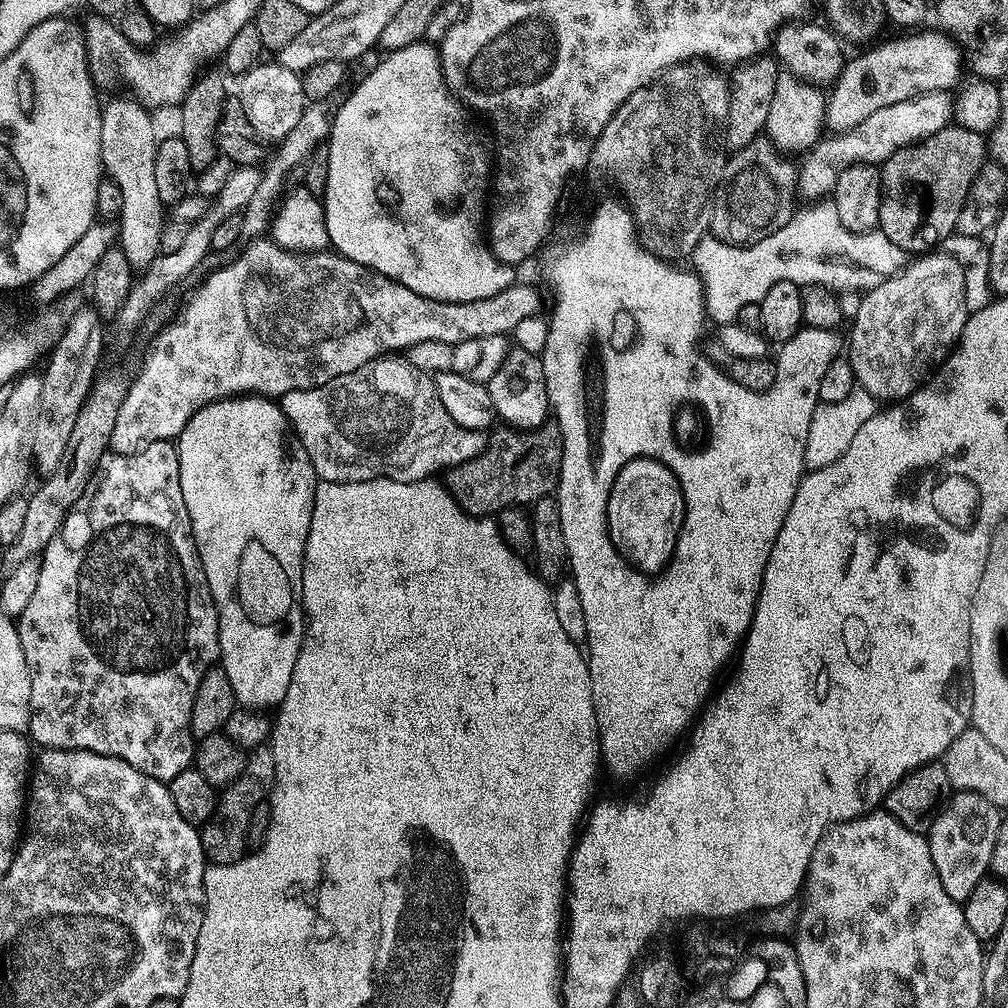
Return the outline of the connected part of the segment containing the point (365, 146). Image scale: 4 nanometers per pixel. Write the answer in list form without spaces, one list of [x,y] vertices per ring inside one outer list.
[[[431,43],[411,44],[402,50],[394,50],[383,57],[385,60],[349,94],[337,107],[336,116],[332,120],[332,132],[326,143],[330,148],[329,173],[326,177],[324,205],[324,221],[328,231],[328,243],[339,255],[347,260],[358,262],[410,290],[414,294],[422,294],[426,298],[434,298],[442,302],[474,302],[478,298],[494,298],[494,294],[502,294],[510,285],[517,283],[517,269],[504,264],[492,253],[486,239],[486,204],[484,195],[490,192],[490,152],[484,149],[484,140],[478,129],[472,125],[469,109],[461,104],[448,85],[444,82],[444,72],[440,68],[439,51]]]

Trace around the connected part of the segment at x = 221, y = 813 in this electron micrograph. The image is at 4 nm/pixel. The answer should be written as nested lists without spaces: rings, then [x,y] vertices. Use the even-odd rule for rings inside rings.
[[[271,747],[253,748],[247,753],[244,772],[233,784],[227,785],[219,793],[214,814],[199,829],[205,861],[213,864],[233,864],[243,860],[248,848],[248,827],[256,805],[271,793],[276,777],[274,754]]]

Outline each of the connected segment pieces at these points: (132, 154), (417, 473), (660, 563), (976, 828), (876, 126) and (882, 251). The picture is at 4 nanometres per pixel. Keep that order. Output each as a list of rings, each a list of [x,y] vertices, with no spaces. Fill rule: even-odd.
[[[112,98],[112,100],[103,105],[100,117],[102,118],[102,142],[100,143],[100,162],[103,171],[107,174],[109,179],[115,181],[120,188],[120,197],[122,198],[122,210],[118,217],[118,247],[125,252],[126,261],[129,262],[133,270],[143,270],[150,266],[150,262],[154,262],[154,258],[160,255],[160,239],[162,238],[162,230],[166,223],[166,205],[162,202],[162,198],[158,198],[158,189],[154,182],[154,158],[156,157],[156,146],[158,143],[158,135],[156,136],[156,128],[152,125],[153,113],[144,105],[139,104],[134,98],[127,98],[128,100],[116,100],[120,98]]]
[[[396,354],[381,356],[317,388],[288,392],[279,397],[278,403],[286,414],[288,427],[296,433],[306,454],[310,454],[310,462],[320,480],[349,484],[384,476],[394,482],[418,482],[465,464],[486,446],[483,431],[458,426],[458,422],[446,414],[446,406],[442,406],[442,398],[438,398],[435,379]]]
[[[628,456],[616,468],[612,484],[608,484],[608,496],[604,496],[604,536],[608,536],[608,548],[616,552],[616,560],[627,562],[630,570],[647,577],[651,584],[664,585],[668,577],[668,550],[680,522],[678,482],[659,463],[636,459]]]
[[[957,791],[928,827],[926,839],[930,858],[934,858],[938,878],[942,878],[942,886],[950,898],[961,902],[970,898],[974,886],[989,875],[990,854],[994,854],[994,838],[1001,819],[1001,809],[995,808],[986,798],[976,792]]]
[[[927,92],[906,102],[894,102],[894,106],[882,106],[882,110],[874,110],[866,122],[858,122],[858,126],[850,130],[825,135],[803,157],[804,165],[799,165],[799,195],[805,196],[808,202],[819,201],[835,189],[838,178],[846,169],[856,164],[883,165],[899,148],[917,144],[922,138],[930,138],[930,134],[949,127],[953,102],[948,92]]]
[[[824,200],[815,204],[807,205],[806,209],[800,209],[793,213],[790,222],[776,230],[774,234],[766,238],[756,240],[756,264],[760,264],[760,288],[764,291],[770,290],[770,286],[778,282],[790,281],[798,285],[818,284],[826,285],[835,292],[842,290],[858,290],[865,292],[888,281],[890,277],[896,276],[904,267],[907,267],[910,256],[900,246],[886,238],[886,234],[879,228],[871,232],[850,232],[846,230],[839,221],[838,210],[833,201]]]

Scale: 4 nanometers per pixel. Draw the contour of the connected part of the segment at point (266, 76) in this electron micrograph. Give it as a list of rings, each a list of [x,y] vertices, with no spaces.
[[[261,62],[239,77],[238,97],[242,109],[246,112],[250,125],[261,140],[265,142],[284,140],[286,134],[290,134],[290,130],[294,130],[298,118],[302,118],[306,101],[300,77],[301,73],[287,69],[286,66],[277,62],[271,62],[271,64]]]

